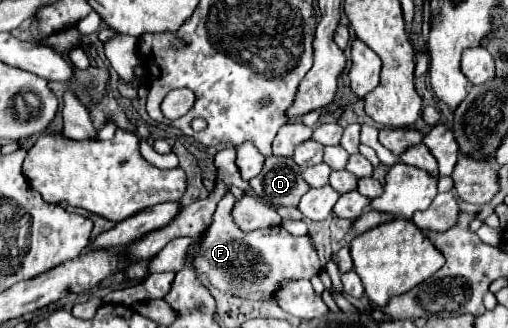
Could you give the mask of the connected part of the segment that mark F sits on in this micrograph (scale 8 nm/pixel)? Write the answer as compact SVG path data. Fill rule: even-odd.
M227 193L215 213L211 225L205 229L201 239L193 237L177 237L171 243L167 243L161 253L157 253L151 259L149 271L151 273L165 273L173 271L179 273L185 265L193 267L197 273L203 273L213 287L227 295L235 295L241 299L253 299L253 301L273 301L275 291L283 287L283 281L297 281L297 279L311 279L319 275L321 261L317 257L317 251L311 245L311 239L305 237L293 237L283 227L267 227L267 229L255 229L255 231L243 231L233 221L233 205L235 199L231 193ZM197 241L199 249L193 259L189 259L189 247Z

